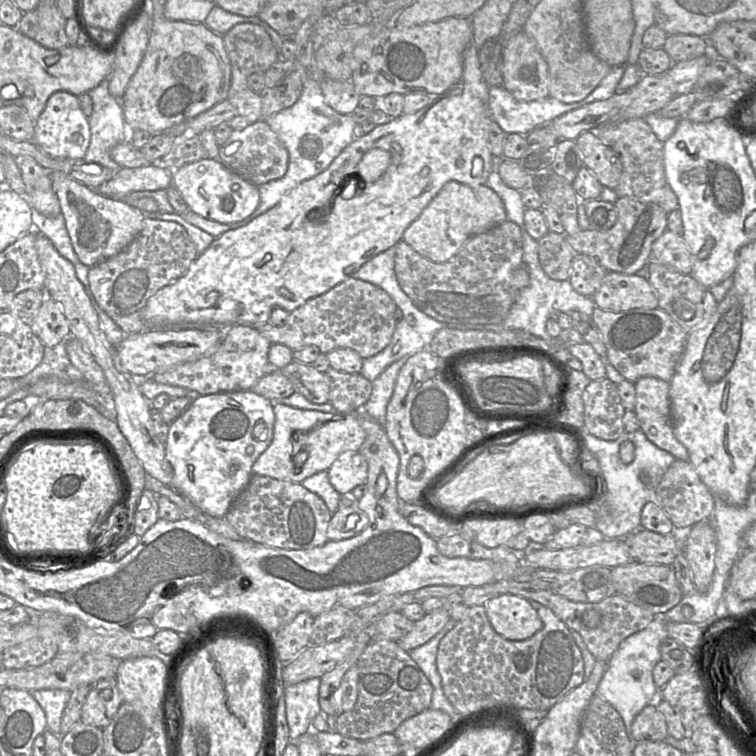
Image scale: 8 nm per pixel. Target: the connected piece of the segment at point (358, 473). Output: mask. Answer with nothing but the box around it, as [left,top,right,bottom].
[327,452,368,495]

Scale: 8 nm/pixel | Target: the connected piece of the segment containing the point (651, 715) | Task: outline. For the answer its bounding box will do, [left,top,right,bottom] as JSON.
[631,704,668,743]

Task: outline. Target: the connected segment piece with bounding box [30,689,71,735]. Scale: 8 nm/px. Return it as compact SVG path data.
M41 689L30 693L45 712L47 729L60 735L62 716L71 692L63 689Z

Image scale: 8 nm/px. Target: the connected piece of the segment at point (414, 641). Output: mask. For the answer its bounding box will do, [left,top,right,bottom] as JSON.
[397,607,450,652]

